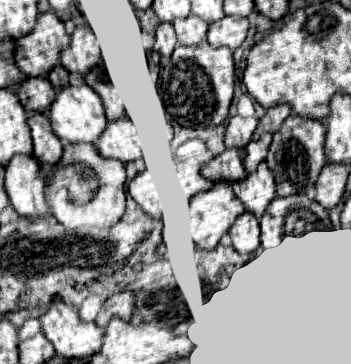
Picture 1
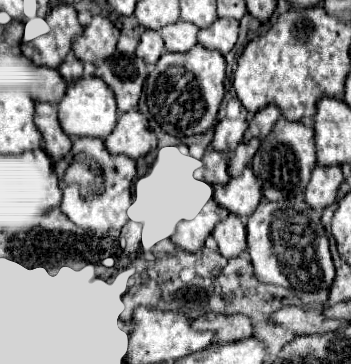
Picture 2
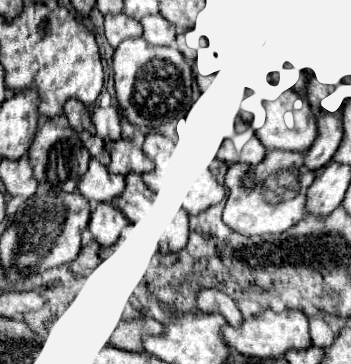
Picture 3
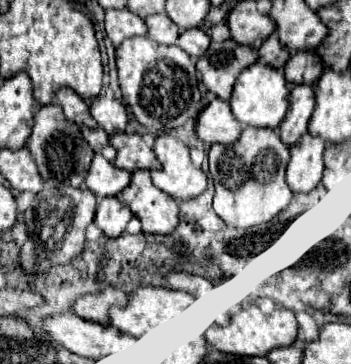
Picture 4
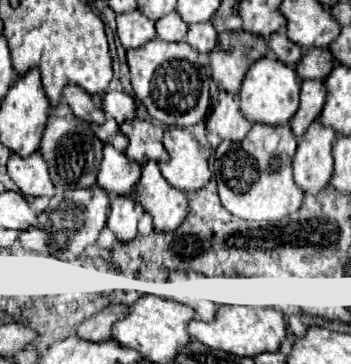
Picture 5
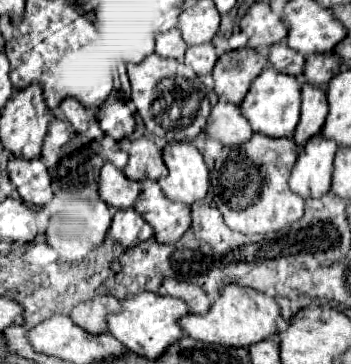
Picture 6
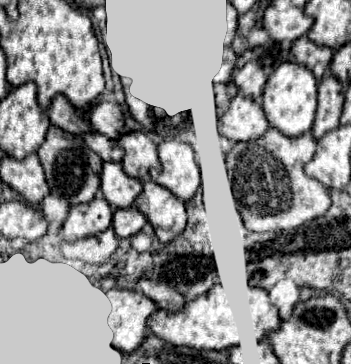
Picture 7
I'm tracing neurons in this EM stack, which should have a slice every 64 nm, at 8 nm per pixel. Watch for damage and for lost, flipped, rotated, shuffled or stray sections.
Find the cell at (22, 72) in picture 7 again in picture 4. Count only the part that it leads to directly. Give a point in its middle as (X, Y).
(41, 34)

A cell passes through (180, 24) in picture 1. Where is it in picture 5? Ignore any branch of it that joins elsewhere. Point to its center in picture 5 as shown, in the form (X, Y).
(169, 27)

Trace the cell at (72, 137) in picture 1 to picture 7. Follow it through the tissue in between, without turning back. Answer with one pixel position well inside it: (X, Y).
(289, 100)

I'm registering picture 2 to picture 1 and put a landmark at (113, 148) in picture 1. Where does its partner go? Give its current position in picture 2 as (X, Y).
(123, 144)

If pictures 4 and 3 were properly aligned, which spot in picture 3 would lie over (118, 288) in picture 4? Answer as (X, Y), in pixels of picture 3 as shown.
(144, 313)

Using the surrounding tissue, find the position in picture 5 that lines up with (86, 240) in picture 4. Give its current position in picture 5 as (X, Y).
(97, 245)

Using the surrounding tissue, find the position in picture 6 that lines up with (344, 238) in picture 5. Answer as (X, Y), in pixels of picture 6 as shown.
(344, 244)

